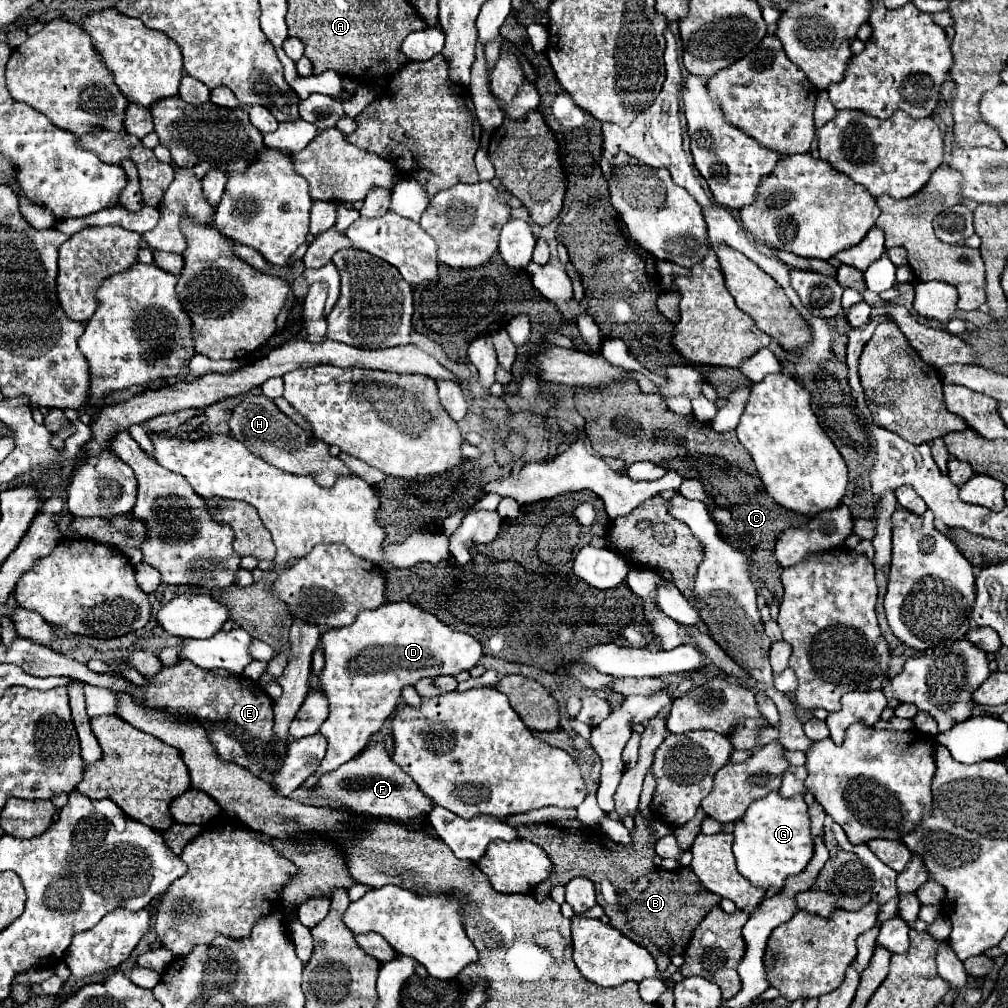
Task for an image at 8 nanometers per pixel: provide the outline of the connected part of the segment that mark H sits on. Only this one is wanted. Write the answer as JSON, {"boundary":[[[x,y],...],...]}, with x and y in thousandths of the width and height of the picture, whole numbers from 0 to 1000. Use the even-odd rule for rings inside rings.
{"boundary":[[[242,392],[240,400],[232,404],[226,418],[230,432],[240,438],[248,449],[260,453],[264,459],[290,469],[290,471],[308,471],[317,483],[327,485],[335,473],[347,471],[347,465],[331,451],[327,451],[327,441],[315,438],[310,430],[302,428],[288,414],[284,414],[270,396],[262,392]]]}

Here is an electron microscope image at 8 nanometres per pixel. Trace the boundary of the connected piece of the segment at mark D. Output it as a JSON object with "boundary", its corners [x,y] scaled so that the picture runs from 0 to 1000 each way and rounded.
{"boundary":[[[397,596],[397,598],[381,598],[379,602],[371,606],[359,606],[353,614],[353,618],[325,624],[321,628],[321,652],[323,660],[317,668],[317,672],[310,672],[310,684],[317,684],[325,695],[327,695],[327,709],[319,719],[319,727],[325,733],[325,745],[323,751],[317,757],[317,763],[302,775],[302,781],[312,781],[313,771],[335,763],[339,757],[351,753],[357,749],[363,739],[367,737],[369,727],[373,727],[379,717],[385,713],[385,709],[393,703],[399,691],[399,684],[403,680],[413,680],[421,672],[435,672],[435,670],[452,670],[456,666],[466,666],[474,660],[478,652],[478,640],[464,628],[454,628],[446,624],[442,618],[433,614],[429,608],[421,604],[411,604],[409,598]]]}

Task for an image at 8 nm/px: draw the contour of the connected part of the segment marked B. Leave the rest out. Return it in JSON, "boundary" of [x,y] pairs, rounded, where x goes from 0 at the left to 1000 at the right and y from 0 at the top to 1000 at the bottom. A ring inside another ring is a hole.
{"boundary":[[[631,809],[631,820],[629,820],[629,824],[627,824],[627,836],[625,836],[625,838],[609,836],[609,834],[603,832],[597,824],[589,824],[589,822],[585,822],[585,820],[579,820],[577,826],[565,826],[565,828],[562,828],[562,824],[558,824],[558,822],[548,822],[548,820],[542,818],[542,816],[532,816],[532,818],[518,818],[518,820],[514,820],[516,832],[528,834],[528,836],[532,836],[534,840],[538,840],[538,842],[544,846],[544,850],[548,852],[550,860],[552,860],[550,866],[548,866],[548,870],[546,870],[546,874],[544,874],[542,878],[534,878],[534,882],[530,884],[530,890],[532,890],[534,894],[540,894],[540,892],[546,888],[546,880],[550,880],[550,878],[562,878],[562,876],[563,876],[565,872],[569,872],[571,868],[573,868],[573,870],[583,870],[583,872],[591,878],[591,884],[593,884],[597,872],[605,874],[607,880],[609,880],[609,884],[611,884],[611,888],[613,888],[615,898],[603,898],[603,896],[597,892],[597,888],[593,888],[593,896],[599,900],[599,906],[605,910],[605,918],[609,918],[609,920],[611,920],[615,926],[619,926],[623,932],[627,932],[629,936],[637,938],[639,941],[643,941],[643,943],[647,945],[647,949],[649,949],[649,953],[651,953],[655,965],[659,965],[659,963],[663,961],[665,951],[667,951],[669,947],[677,947],[677,945],[679,945],[679,938],[677,938],[675,934],[681,934],[681,932],[687,928],[687,924],[688,924],[688,920],[692,918],[692,914],[704,904],[704,900],[714,896],[714,890],[712,890],[712,888],[708,888],[708,886],[704,886],[704,884],[700,884],[700,882],[694,882],[692,870],[690,870],[683,860],[671,862],[671,864],[661,864],[661,862],[649,858],[649,854],[647,854],[647,850],[649,850],[649,834],[651,834],[653,830],[665,828],[665,826],[667,826],[667,822],[665,822],[661,816],[657,816],[657,814],[653,814],[653,813],[645,813],[645,814],[643,814],[643,813],[639,813],[637,809]]]}

